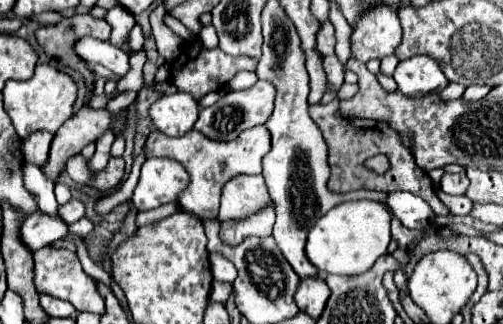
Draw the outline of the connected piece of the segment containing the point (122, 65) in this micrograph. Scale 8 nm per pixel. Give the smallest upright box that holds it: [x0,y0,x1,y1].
[74,37,130,77]

